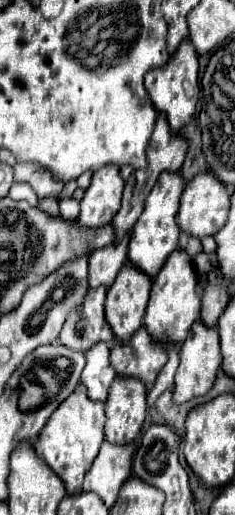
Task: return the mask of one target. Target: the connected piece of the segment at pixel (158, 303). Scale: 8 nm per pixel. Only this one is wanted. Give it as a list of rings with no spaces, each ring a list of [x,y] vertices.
[[[176,249],[174,253],[170,253],[160,273],[152,279],[152,293],[150,293],[150,301],[148,301],[146,315],[144,315],[146,329],[156,341],[182,343],[186,339],[190,325],[200,317],[202,293],[198,291],[200,291],[200,283],[198,283],[198,275],[196,275],[190,255],[182,249]]]

